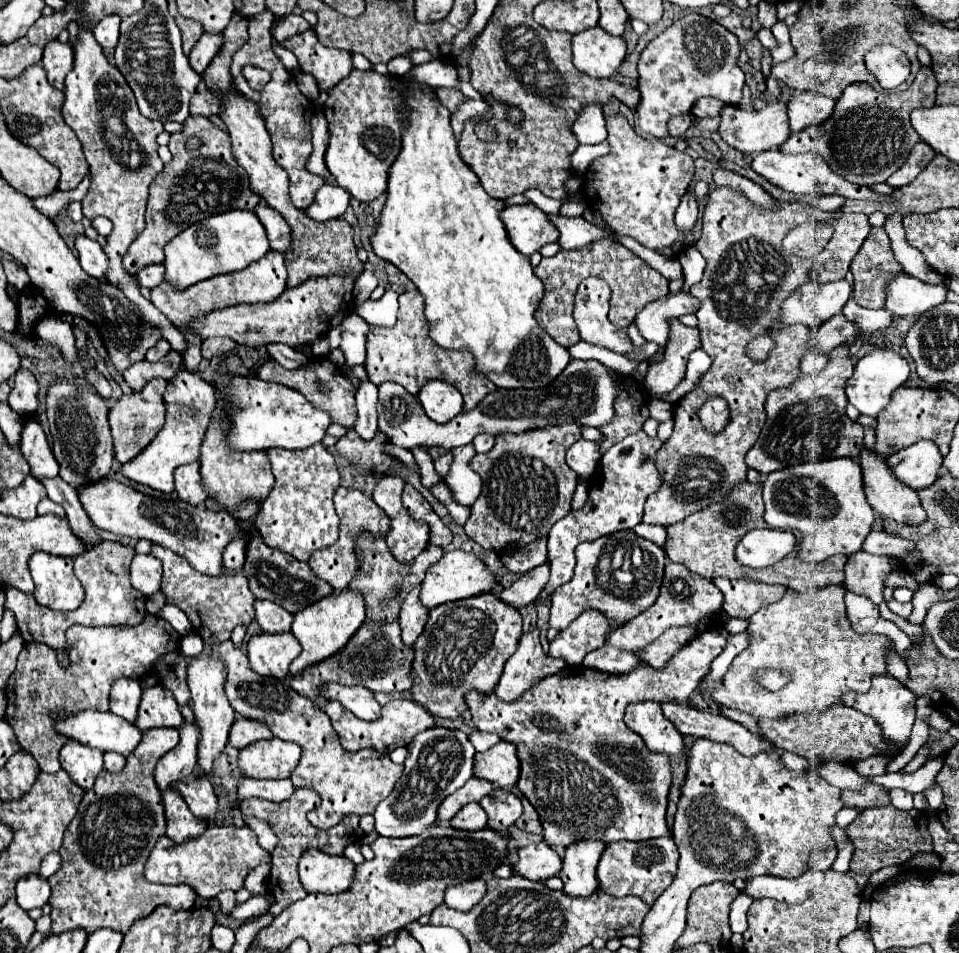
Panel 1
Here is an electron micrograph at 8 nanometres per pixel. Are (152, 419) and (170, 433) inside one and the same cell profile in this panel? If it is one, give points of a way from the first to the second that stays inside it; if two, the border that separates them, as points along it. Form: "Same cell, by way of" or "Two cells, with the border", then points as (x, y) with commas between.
Two cells, with the border (122, 464), (139, 456), (164, 426), (166, 406), (163, 396), (167, 389), (167, 381)

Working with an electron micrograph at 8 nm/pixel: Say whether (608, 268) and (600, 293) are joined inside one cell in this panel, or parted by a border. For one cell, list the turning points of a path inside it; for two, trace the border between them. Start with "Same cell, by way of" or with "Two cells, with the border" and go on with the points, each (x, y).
Two cells, with the border (581, 340), (573, 318), (573, 310), (576, 291), (580, 283), (588, 277), (602, 278), (610, 286), (609, 320), (616, 327), (627, 328)

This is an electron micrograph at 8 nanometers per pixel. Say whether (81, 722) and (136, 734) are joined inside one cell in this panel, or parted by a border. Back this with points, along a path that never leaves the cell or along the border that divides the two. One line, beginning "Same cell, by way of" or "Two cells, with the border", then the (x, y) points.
Same cell, by way of (106, 740)

